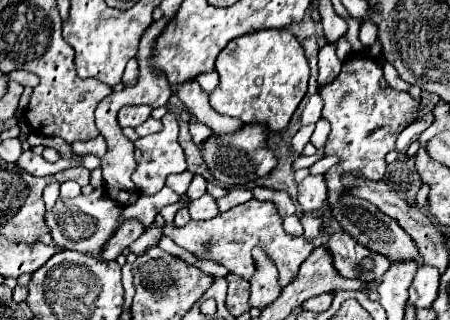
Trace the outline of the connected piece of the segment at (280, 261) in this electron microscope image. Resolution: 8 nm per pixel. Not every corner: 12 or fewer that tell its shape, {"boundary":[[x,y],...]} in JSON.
{"boundary":[[249,200],[163,234],[251,280],[263,248],[285,288],[313,252],[273,202]]}

